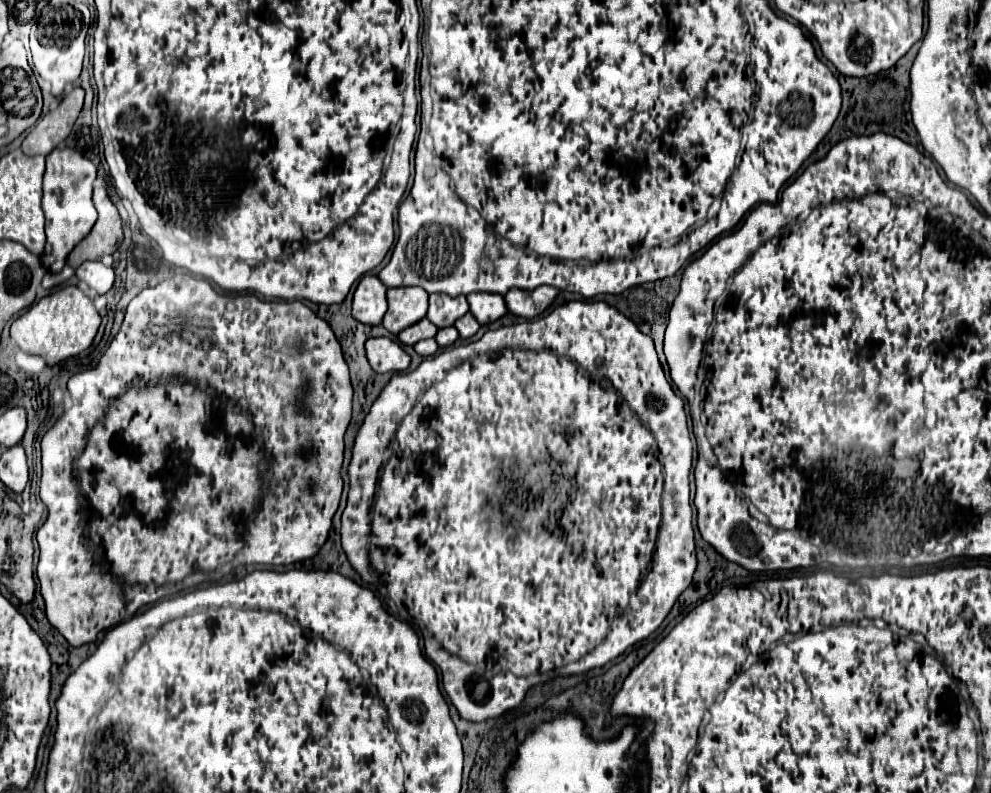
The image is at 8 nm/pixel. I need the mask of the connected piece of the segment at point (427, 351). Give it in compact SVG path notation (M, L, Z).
M429 338L429 340L423 340L423 342L417 342L413 348L415 348L415 352L417 352L419 356L425 356L425 358L437 354L437 350L439 350L435 338Z

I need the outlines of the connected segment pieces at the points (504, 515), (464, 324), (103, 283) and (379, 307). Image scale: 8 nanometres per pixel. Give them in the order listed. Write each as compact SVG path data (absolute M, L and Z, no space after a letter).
M573 300L563 306L557 306L551 314L541 316L537 320L527 320L517 326L499 328L495 332L487 332L477 342L471 342L459 348L449 348L439 356L433 356L421 362L421 366L415 372L403 372L391 378L391 382L383 388L379 398L373 402L371 412L367 414L355 438L353 458L349 464L351 488L349 488L347 506L341 516L341 544L350 564L360 574L365 584L374 582L371 568L377 568L383 588L399 608L399 614L411 616L413 622L417 624L421 622L433 632L439 644L431 640L429 644L433 652L429 650L427 656L439 666L443 688L449 700L455 704L461 718L471 722L483 722L489 718L497 718L503 712L519 706L531 686L539 682L547 682L555 674L579 674L597 666L603 666L609 660L623 654L635 642L645 640L661 626L661 622L677 602L679 594L685 588L689 588L691 576L697 568L695 542L693 542L693 516L691 516L689 480L691 464L693 464L693 444L687 430L685 402L673 392L657 360L653 340L641 334L637 326L621 312L617 312L613 306L605 302Z
M467 312L465 316L461 316L457 322L455 322L455 328L459 330L459 336L461 338L471 338L477 330L479 330L479 322L475 320L475 316L471 312Z
M85 262L77 268L77 278L87 282L89 288L93 288L97 294L105 294L111 290L115 274L111 266L105 266L103 262Z
M363 276L353 294L353 316L363 324L381 324L387 312L387 288L377 276Z

